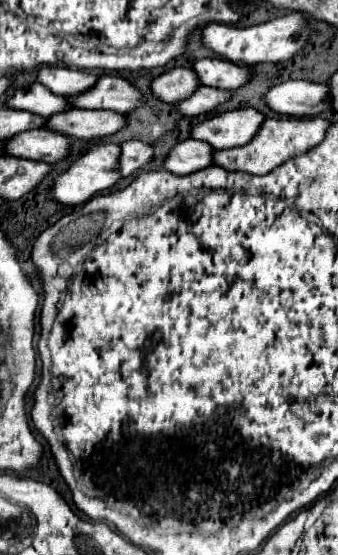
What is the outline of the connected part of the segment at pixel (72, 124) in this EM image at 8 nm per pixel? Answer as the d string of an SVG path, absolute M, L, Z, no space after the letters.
M69 109L53 113L45 119L45 129L57 131L71 139L97 139L119 131L125 125L125 117L115 111L97 109Z

